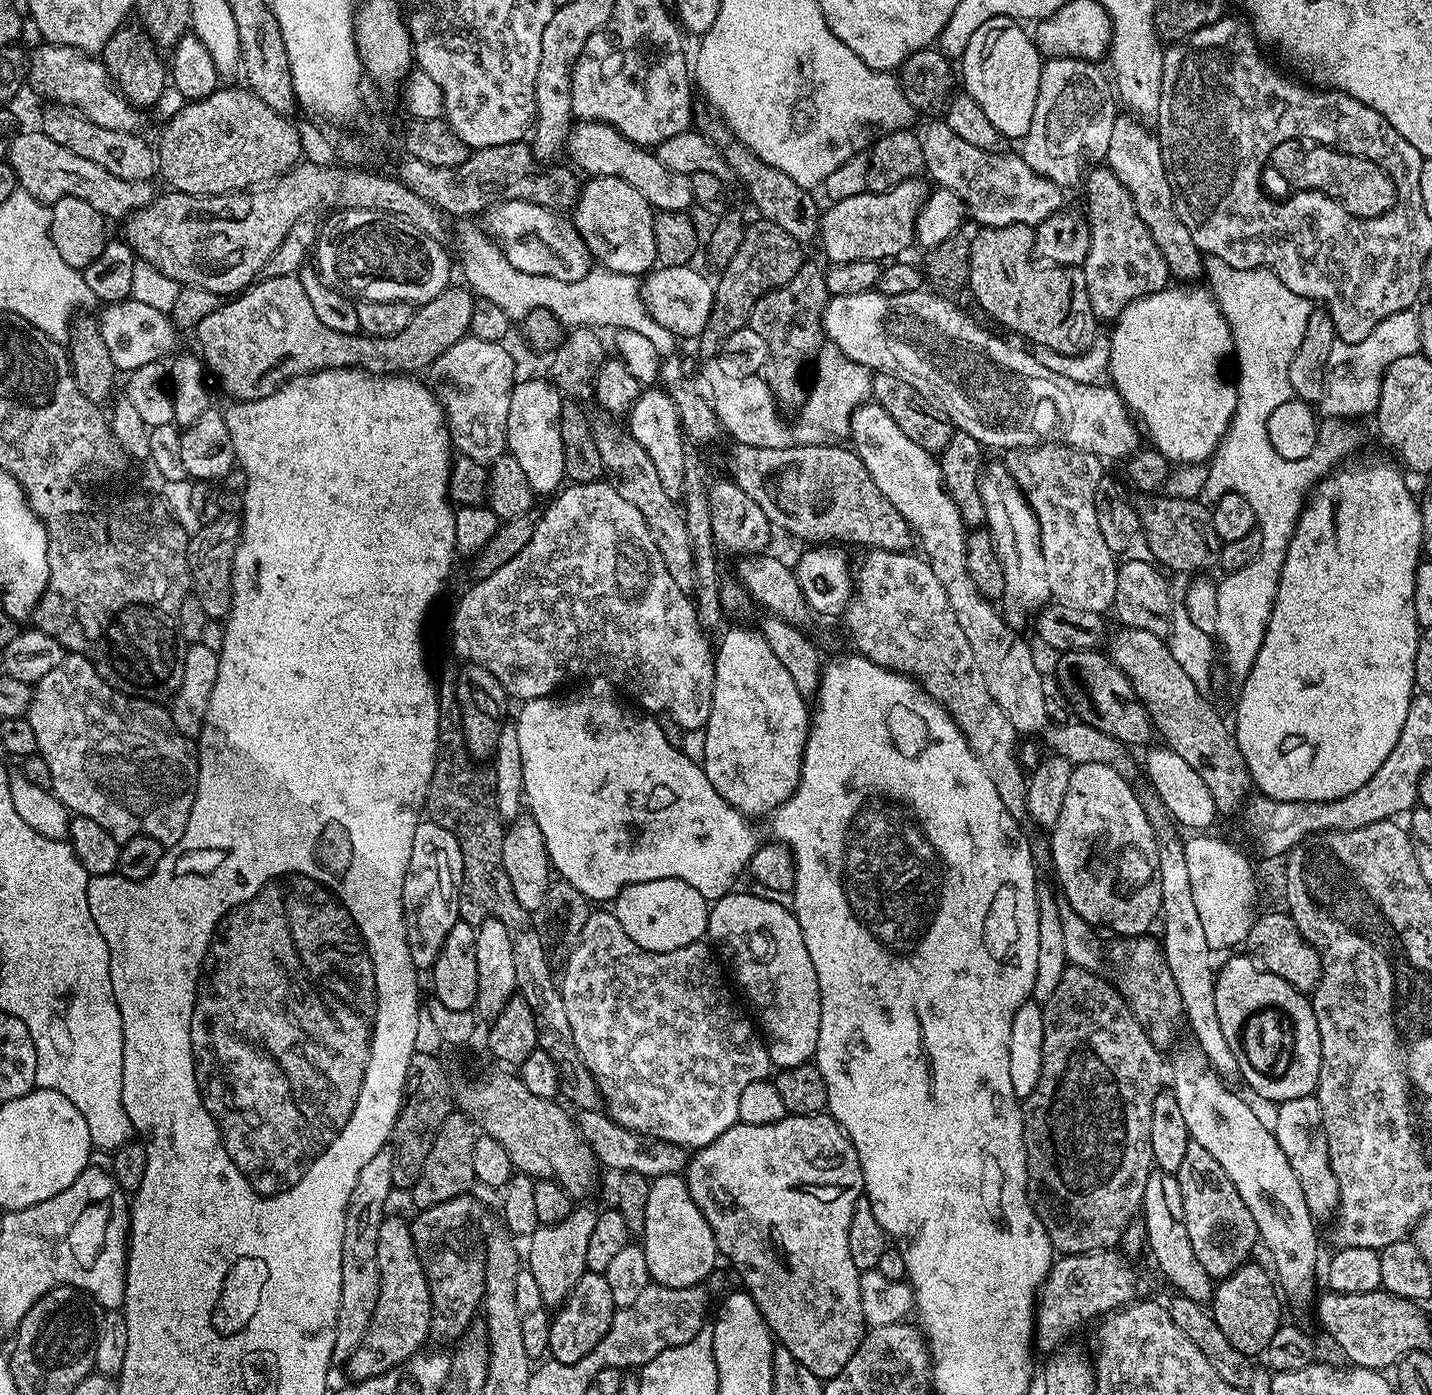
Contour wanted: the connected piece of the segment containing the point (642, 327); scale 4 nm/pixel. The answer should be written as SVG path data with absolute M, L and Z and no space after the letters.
M468 218L461 219L456 228L456 244L460 247L460 260L462 272L467 287L483 300L494 302L496 306L502 308L511 321L517 322L525 319L536 307L544 308L550 312L561 325L568 328L588 327L597 330L605 330L610 326L612 330L621 328L635 330L638 334L645 335L654 347L661 351L663 357L673 355L677 349L678 338L672 331L666 330L657 320L649 314L649 310L644 302L643 287L641 277L636 275L624 275L610 271L608 268L598 266L592 268L582 280L568 282L558 280L548 275L536 275L518 270L516 266L511 266L504 257L503 252L496 247L495 243L479 227L472 225L473 221Z

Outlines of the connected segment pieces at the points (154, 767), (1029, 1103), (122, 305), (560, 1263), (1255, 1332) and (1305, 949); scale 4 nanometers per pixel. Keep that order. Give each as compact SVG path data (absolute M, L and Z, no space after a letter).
M68 654L61 664L54 666L54 670L50 670L50 674L46 674L46 678L39 680L33 687L32 701L26 719L30 722L30 730L34 730L37 753L46 760L46 765L50 766L50 775L53 778L51 791L67 806L69 813L94 818L94 822L98 822L102 830L106 830L114 839L121 842L135 836L149 836L160 844L171 846L180 841L182 834L186 834L186 822L190 822L190 810L194 806L194 798L198 790L200 757L193 741L187 736L178 734L172 721L172 713L163 703L141 700L139 696L128 696L124 692L119 692L103 680L98 670L85 656Z
M1069 967L1062 974L1062 982L1054 989L1054 994L1043 1001L1044 1037L1042 1038L1042 1078L1038 1086L1023 1101L1024 1109L1024 1145L1028 1163L1028 1201L1038 1214L1053 1249L1065 1256L1079 1252L1098 1252L1112 1250L1123 1241L1124 1231L1137 1219L1144 1203L1146 1182L1154 1170L1152 1147L1150 1146L1150 1110L1154 1107L1154 1098L1159 1094L1164 1080L1164 1060L1161 1049L1148 1036L1148 1030L1138 1022L1138 1018L1128 1009L1123 996L1111 983L1107 984L1095 971L1086 968Z
M129 298L117 304L109 304L103 311L104 313L98 316L100 333L106 342L106 350L110 350L110 358L114 358L114 366L121 373L131 374L136 368L163 361L165 359L163 356L176 344L178 332L172 320L153 305Z
M573 1207L571 1214L562 1218L557 1224L546 1224L536 1229L531 1236L527 1237L528 1258L526 1254L526 1271L534 1274L538 1282L538 1290L542 1290L542 1302L549 1306L563 1304L568 1296L568 1291L582 1278L586 1271L586 1245L590 1243L590 1230L594 1230L596 1212L593 1209Z
M1252 1263L1241 1264L1238 1270L1223 1277L1215 1285L1210 1311L1214 1322L1218 1322L1218 1330L1226 1334L1230 1346L1234 1346L1234 1350L1238 1350L1246 1357L1256 1358L1259 1352L1260 1355L1267 1353L1270 1338L1274 1338L1274 1334L1280 1329L1282 1296L1273 1273L1267 1267L1264 1269L1262 1265Z
M1287 911L1264 912L1261 916L1259 913L1253 919L1248 931L1246 948L1252 959L1264 971L1290 982L1290 986L1294 986L1299 992L1305 994L1315 992L1322 970L1320 950L1306 938L1302 938L1298 926L1292 921Z

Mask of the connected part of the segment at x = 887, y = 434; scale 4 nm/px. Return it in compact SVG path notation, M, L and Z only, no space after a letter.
M875 402L863 403L853 411L850 415L848 436L850 440L853 440L853 442L851 441L853 449L866 464L871 478L874 478L875 485L902 514L902 518L912 529L918 544L924 547L922 555L934 570L938 582L942 582L942 586L946 586L946 598L950 598L950 606L954 606L958 626L962 626L967 640L970 641L970 647L974 650L974 658L978 658L978 666L986 678L986 686L990 686L990 695L994 697L994 702L998 702L998 706L1002 706L1002 710L1016 727L1017 733L1040 732L1045 727L1044 740L1052 747L1049 749L1055 755L1066 758L1072 765L1089 764L1096 760L1099 764L1109 764L1111 768L1119 772L1131 773L1132 756L1128 753L1131 751L1123 742L1116 740L1110 734L1083 722L1048 724L1048 704L1044 701L1044 684L1039 680L1040 672L1036 669L1036 660L1032 657L1031 646L1007 624L1009 621L1003 615L1000 617L992 609L995 608L993 601L986 599L977 590L966 570L966 525L964 519L958 514L956 502L944 489L939 459L933 453L922 450L922 446L918 446L918 442L910 442L910 438L906 438L906 434L902 434L902 430L898 430L898 422L894 422L894 418L890 418L890 414L886 414L886 410L882 410L882 406Z

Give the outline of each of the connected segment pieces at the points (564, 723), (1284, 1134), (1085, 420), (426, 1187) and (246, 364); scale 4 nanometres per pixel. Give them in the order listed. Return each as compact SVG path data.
M592 678L587 681L585 688L572 692L569 696L560 697L560 694L525 700L519 705L520 713L514 717L518 730L518 746L522 753L522 778L524 779L524 798L527 811L538 822L538 830L542 830L542 838L546 842L548 863L565 880L571 891L579 894L585 901L608 900L615 901L617 894L627 884L650 882L662 878L674 878L694 886L709 902L715 902L724 897L733 887L736 875L749 867L752 856L758 847L756 832L752 829L753 821L743 816L737 808L727 804L710 786L710 778L706 778L703 767L696 764L684 752L679 752L668 741L666 733L660 729L657 717L652 714L641 714L639 711L628 712L626 705L620 701L621 693L615 684L603 678Z
M1315 1095L1286 1100L1275 1109L1276 1124L1274 1131L1278 1146L1282 1146L1282 1154L1290 1162L1290 1170L1294 1170L1298 1178L1298 1186L1302 1186L1302 1194L1306 1198L1306 1206L1313 1217L1328 1216L1340 1207L1340 1191L1338 1178L1334 1178L1334 1170L1330 1166L1330 1146L1326 1142L1326 1130L1322 1122L1322 1106Z
M879 290L863 292L862 294L846 294L845 296L834 296L824 307L824 319L822 321L822 332L825 337L838 348L848 359L860 364L862 367L871 369L876 374L891 374L902 378L914 390L918 390L937 408L943 410L948 415L948 419L959 431L970 434L985 449L1004 448L1003 450L1015 450L1018 448L1032 448L1039 444L1068 444L1071 448L1081 448L1084 452L1093 452L1094 455L1116 460L1127 458L1141 447L1142 432L1137 421L1130 415L1128 407L1120 399L1120 393L1111 386L1101 386L1100 384L1079 384L1065 376L1059 376L1051 372L1042 362L1038 362L1033 353L1027 347L1019 348L1016 344L1011 344L1008 340L1003 340L1000 336L995 336L992 332L987 332L976 320L971 320L962 309L951 304L948 300L943 300L940 296L935 296L929 290L911 292L910 294L894 294L887 296Z
M454 1110L438 1126L438 1134L434 1138L434 1146L430 1146L430 1154L426 1154L426 1166L422 1166L422 1174L418 1182L410 1190L410 1196L417 1209L438 1206L442 1202L450 1202L450 1198L469 1195L473 1191L472 1184L477 1183L474 1174L474 1142L478 1129L469 1116Z
M299 275L260 278L243 292L225 299L220 308L202 318L195 326L194 334L200 339L199 351L207 371L220 379L221 386L232 395L233 401L261 400L275 394L293 376L307 376L310 372L323 372L325 368L363 368L371 372L383 370L388 374L416 374L419 368L420 371L427 369L446 349L469 335L475 304L473 293L467 287L449 286L442 290L442 294L419 305L412 321L392 336L348 335L336 333L322 324L314 314L313 303L306 296Z

